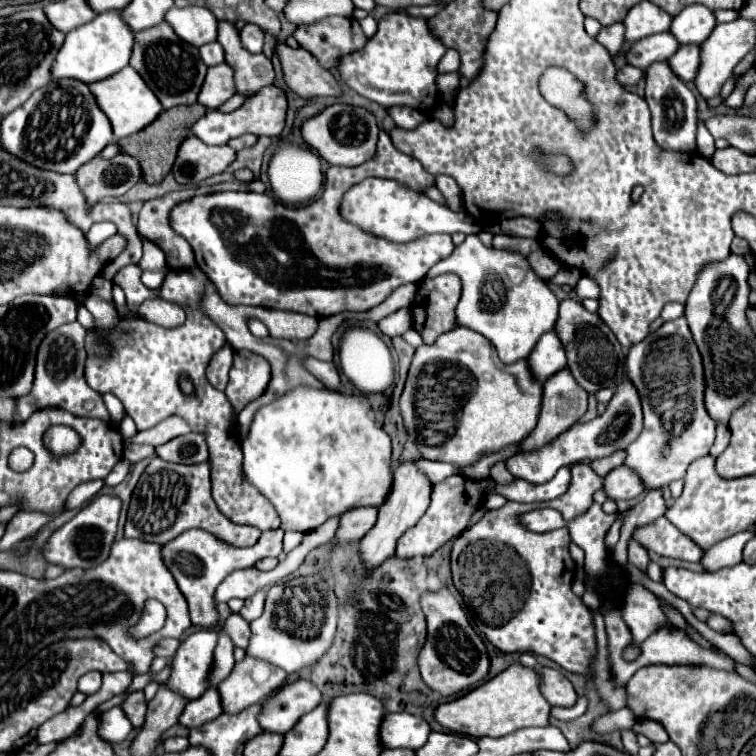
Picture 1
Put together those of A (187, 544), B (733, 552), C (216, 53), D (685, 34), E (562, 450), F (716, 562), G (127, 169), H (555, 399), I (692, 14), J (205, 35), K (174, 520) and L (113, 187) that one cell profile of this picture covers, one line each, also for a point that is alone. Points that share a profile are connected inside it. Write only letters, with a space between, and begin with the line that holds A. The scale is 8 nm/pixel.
A
B F
C
D I
E
G L
H
J
K

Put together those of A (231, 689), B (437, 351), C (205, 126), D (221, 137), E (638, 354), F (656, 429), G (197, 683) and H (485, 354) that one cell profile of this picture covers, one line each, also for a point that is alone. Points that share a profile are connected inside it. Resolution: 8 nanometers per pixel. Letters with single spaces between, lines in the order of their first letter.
A
B H
C D
E F
G

